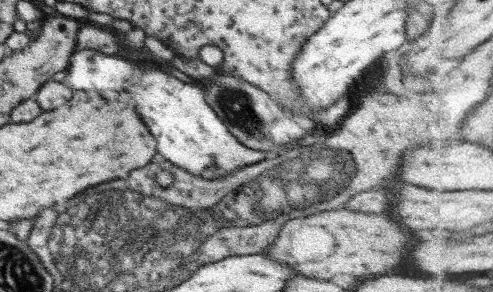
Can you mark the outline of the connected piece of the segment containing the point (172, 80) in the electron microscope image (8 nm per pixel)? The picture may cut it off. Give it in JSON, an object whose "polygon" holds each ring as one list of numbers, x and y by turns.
{"polygon":[[78,48,69,62,70,72,62,83,74,91,98,91,102,97,112,99,118,87,126,87,134,95,136,111,148,125,150,133,158,139,158,153,168,162,192,175,216,177,208,168,216,166,222,175,268,159,268,152,250,149,242,145,238,138,228,131,227,125,208,105,204,88,190,83,180,83,179,79,150,68,135,65,129,60,106,55,93,49]]}

